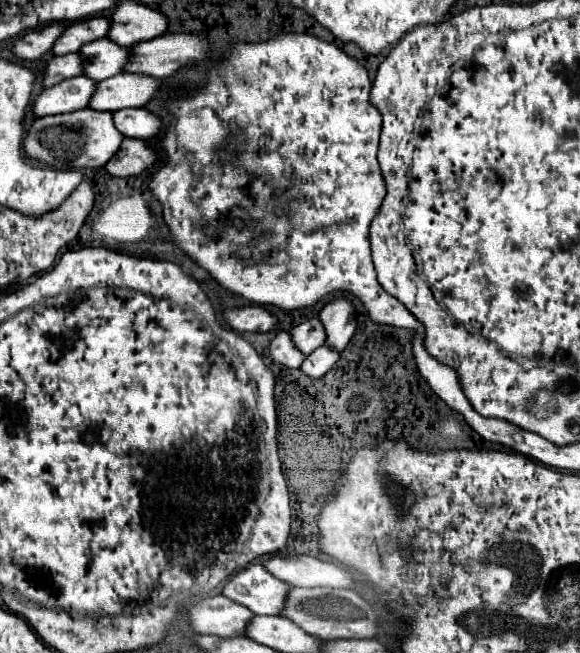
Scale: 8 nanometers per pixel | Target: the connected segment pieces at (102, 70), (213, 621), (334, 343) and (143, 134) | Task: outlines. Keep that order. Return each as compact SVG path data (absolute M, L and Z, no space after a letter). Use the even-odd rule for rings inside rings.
M98 39L86 43L80 53L84 55L84 75L94 81L104 81L106 77L114 77L124 73L124 65L128 65L128 47L114 45L110 39Z
M216 595L190 607L188 617L196 633L216 637L244 637L242 629L246 629L246 621L250 621L254 613L236 601L228 601L228 597Z
M340 295L322 307L318 317L324 323L328 335L326 345L330 345L336 351L342 351L356 331L354 303L346 295Z
M120 109L114 113L114 123L126 137L152 141L162 131L162 119L146 109Z

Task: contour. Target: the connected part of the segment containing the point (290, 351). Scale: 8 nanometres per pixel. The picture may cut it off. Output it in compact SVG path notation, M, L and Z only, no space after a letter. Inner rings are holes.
M280 331L272 343L270 343L270 357L276 363L282 363L286 367L300 367L302 361L306 359L304 353L298 353L298 349L294 349L294 341L290 337L290 331Z

